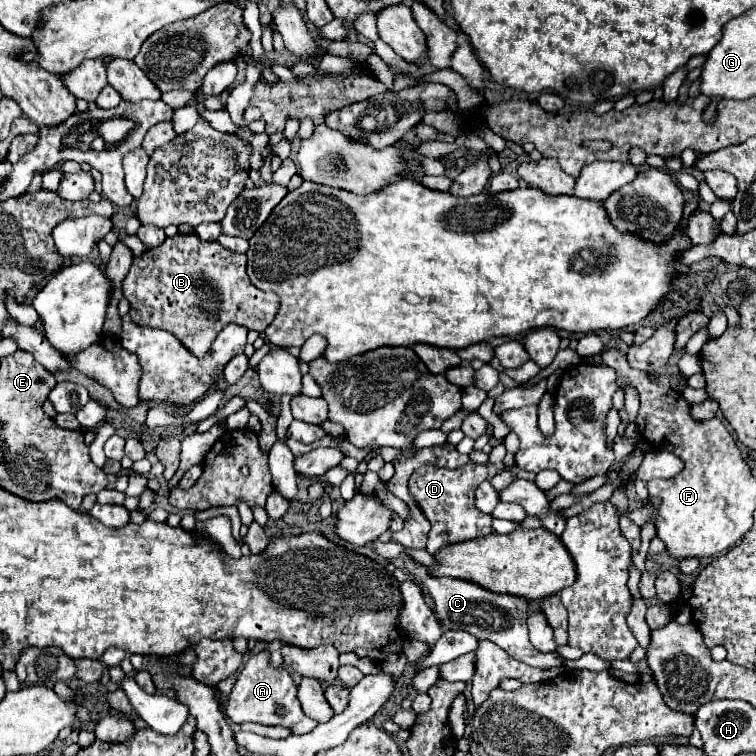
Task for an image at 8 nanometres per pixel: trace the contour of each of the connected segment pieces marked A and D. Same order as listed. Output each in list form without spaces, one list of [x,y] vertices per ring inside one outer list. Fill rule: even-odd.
[[[260,650],[250,656],[250,660],[240,670],[238,680],[230,692],[226,716],[232,722],[258,722],[270,726],[286,726],[292,728],[292,734],[312,732],[316,722],[302,712],[302,706],[296,698],[296,684],[292,682],[288,670],[284,666],[274,668],[268,662],[270,662],[268,650]]]
[[[468,462],[454,470],[438,468],[432,464],[420,466],[418,470],[414,470],[414,474],[408,480],[408,488],[410,488],[410,496],[414,498],[414,502],[422,510],[422,514],[432,524],[432,530],[428,534],[428,546],[426,546],[426,550],[430,554],[438,552],[442,546],[448,546],[448,544],[492,534],[492,528],[490,528],[492,516],[480,514],[476,510],[474,498],[472,498],[476,486],[480,482],[484,482],[486,478],[488,478],[486,464],[476,464],[476,462]]]

